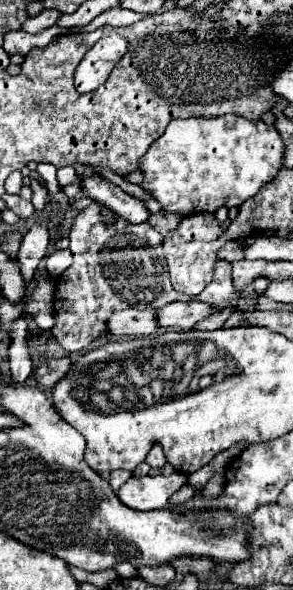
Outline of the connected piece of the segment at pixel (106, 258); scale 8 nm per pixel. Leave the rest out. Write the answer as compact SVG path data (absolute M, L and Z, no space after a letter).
M90 203L84 211L78 213L70 229L70 251L74 263L68 271L58 277L54 293L54 315L56 325L52 335L66 351L82 351L96 337L106 335L106 319L114 311L138 307L138 309L156 309L172 301L202 301L210 305L226 305L230 301L242 299L240 291L234 291L230 283L230 263L216 261L214 277L208 287L196 295L186 297L174 293L166 265L158 257L162 237L148 223L128 223L122 217L116 217L112 223L102 221L100 203Z

